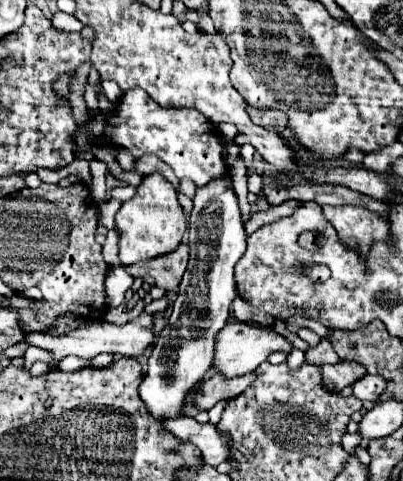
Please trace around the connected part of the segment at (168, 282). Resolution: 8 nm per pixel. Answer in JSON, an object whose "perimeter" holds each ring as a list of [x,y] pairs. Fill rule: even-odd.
{"perimeter":[[[182,243],[178,249],[170,253],[152,257],[148,261],[140,261],[136,265],[126,265],[124,269],[134,277],[140,277],[150,271],[150,277],[154,279],[156,287],[164,291],[176,291],[186,271],[186,263],[188,263],[188,247]]]}

